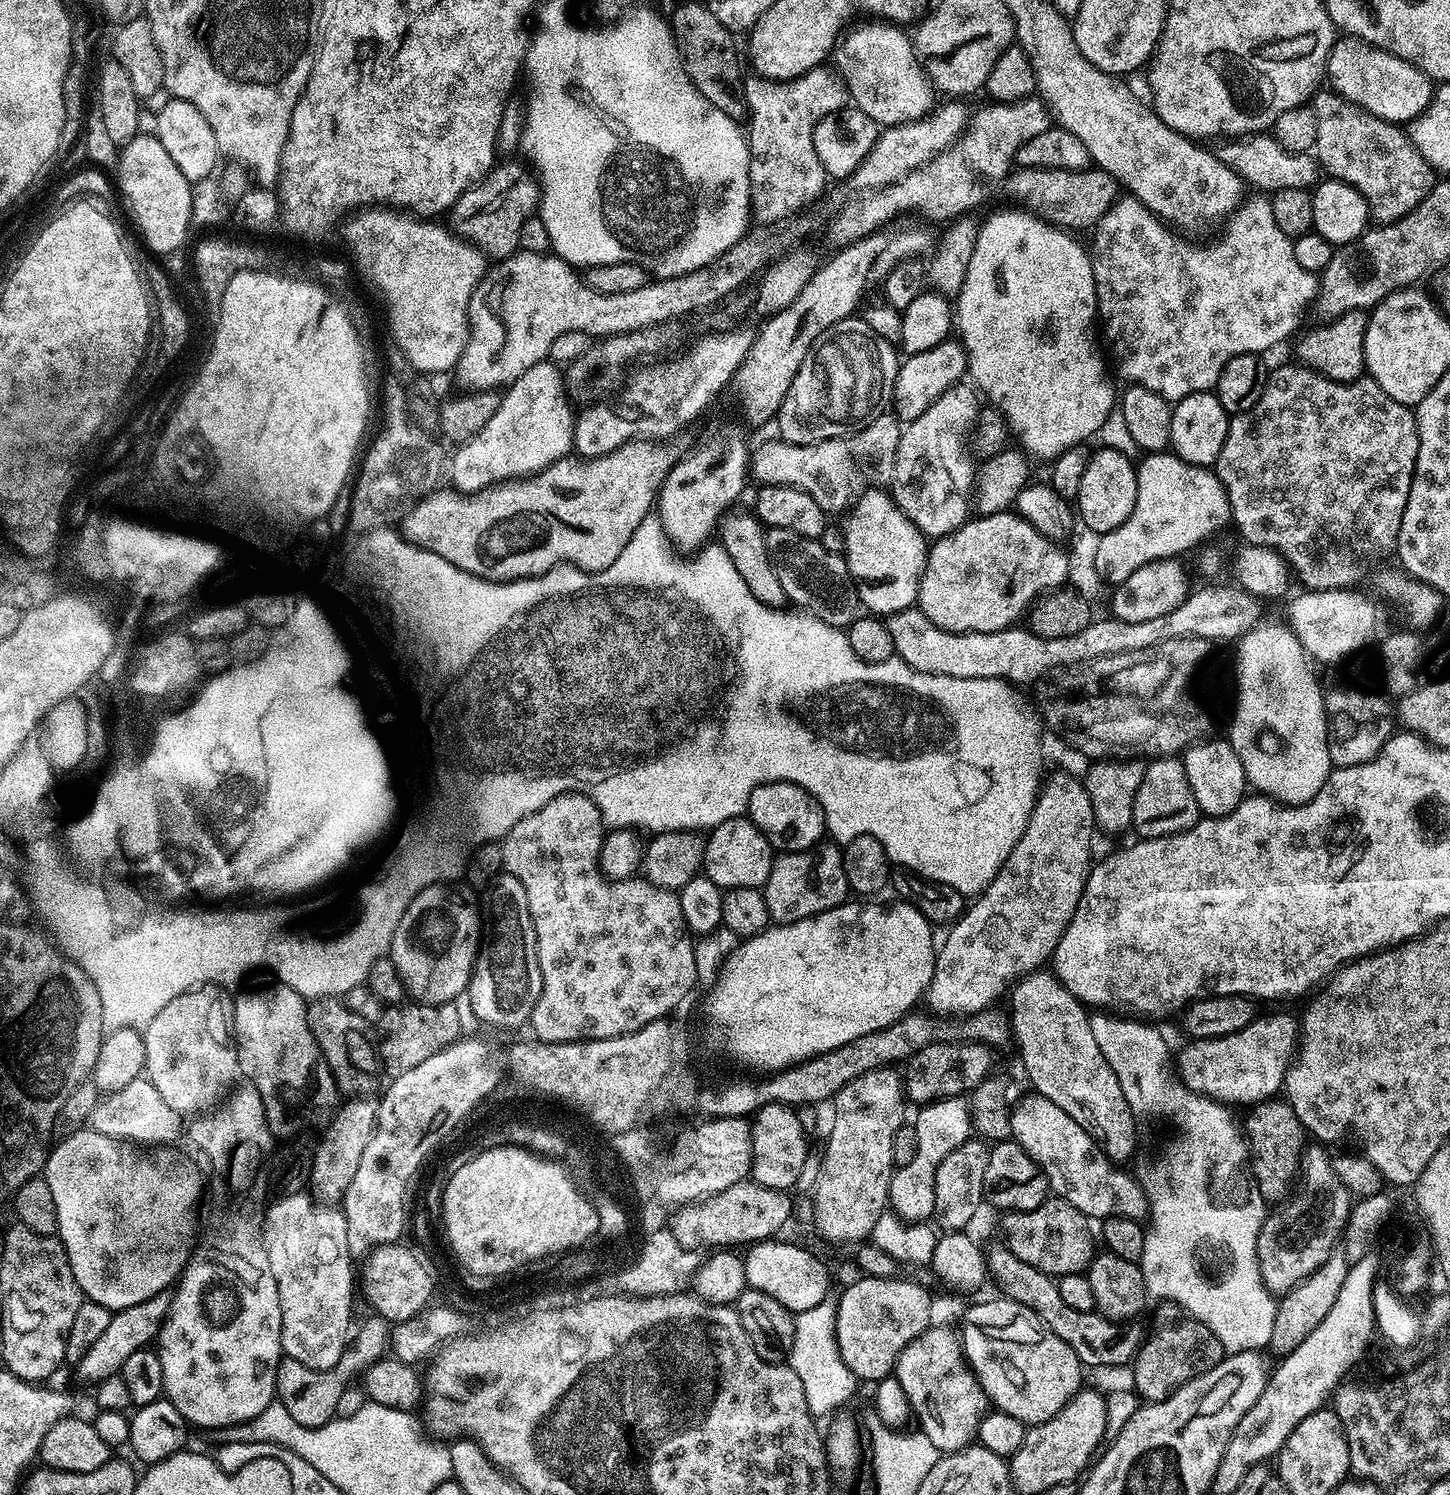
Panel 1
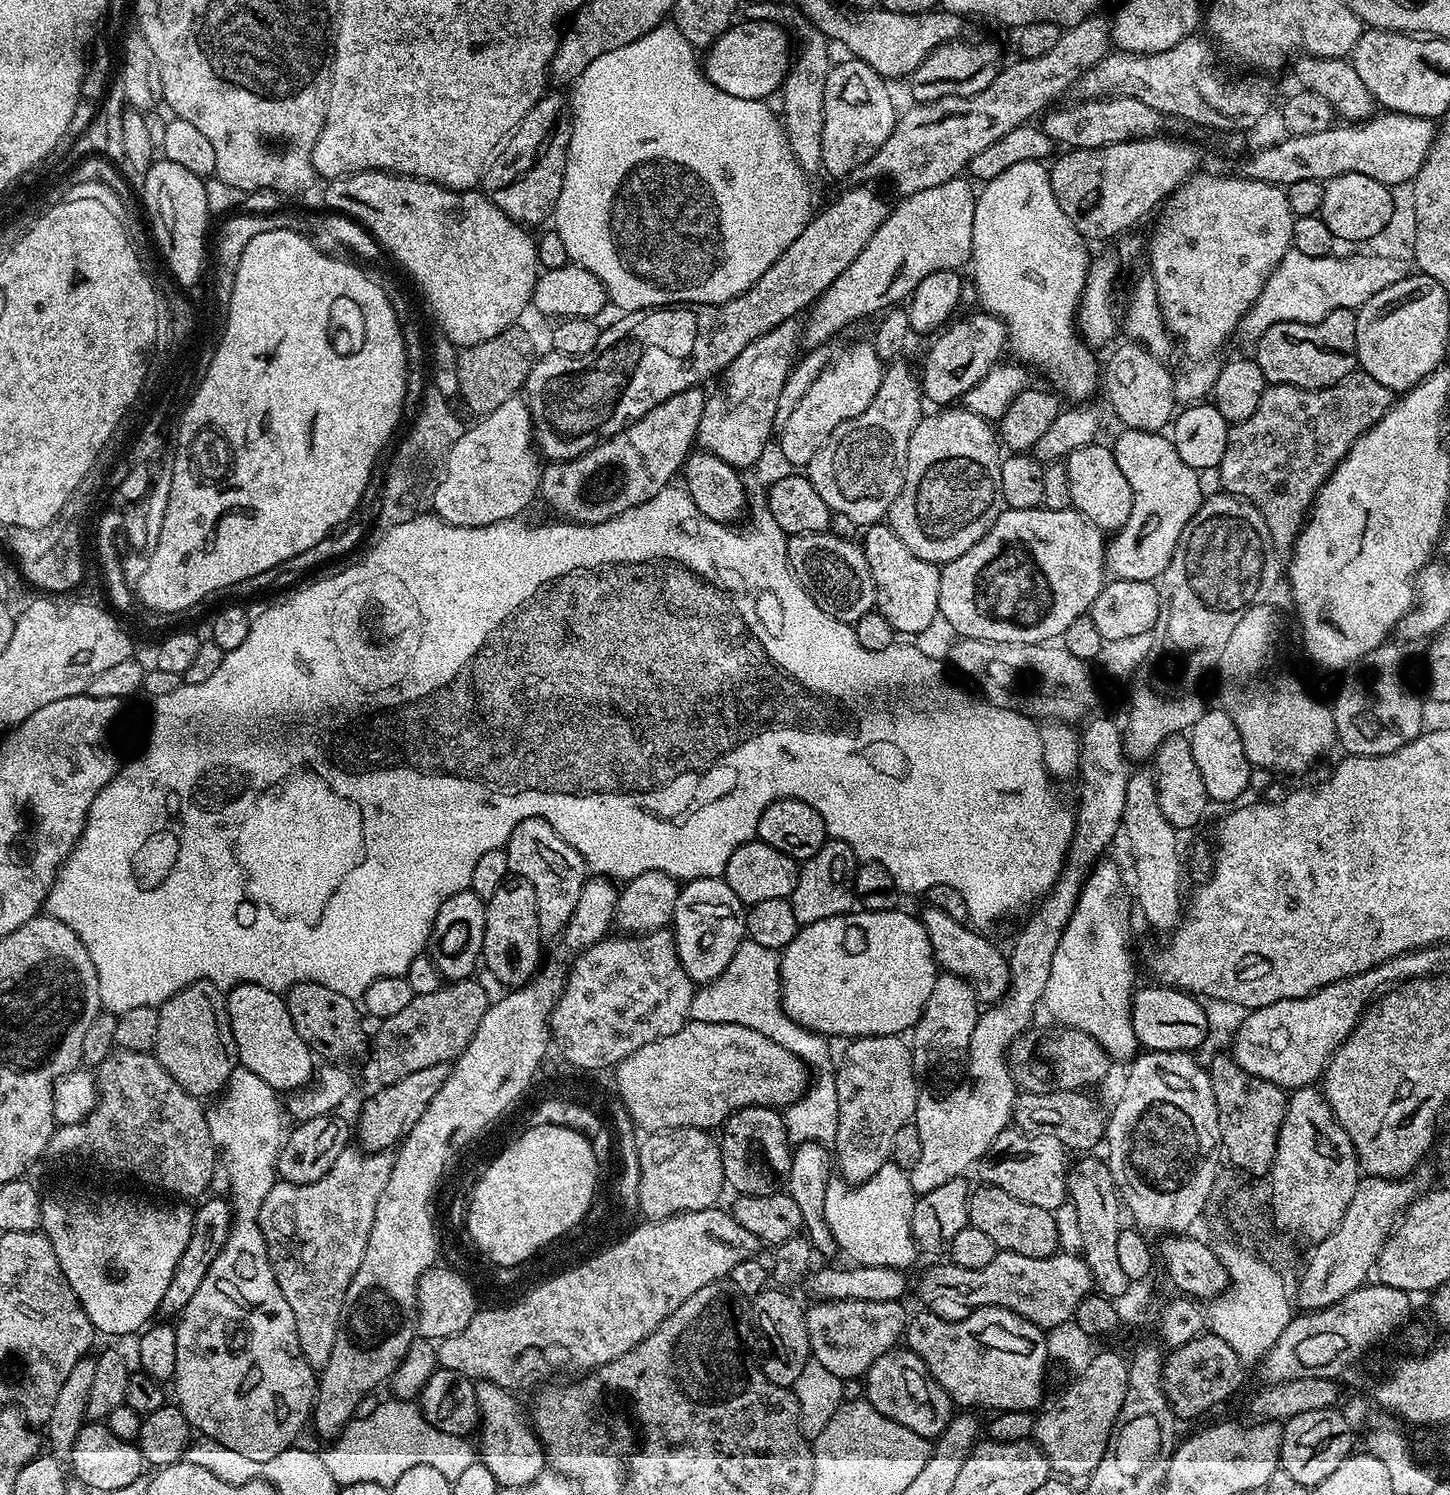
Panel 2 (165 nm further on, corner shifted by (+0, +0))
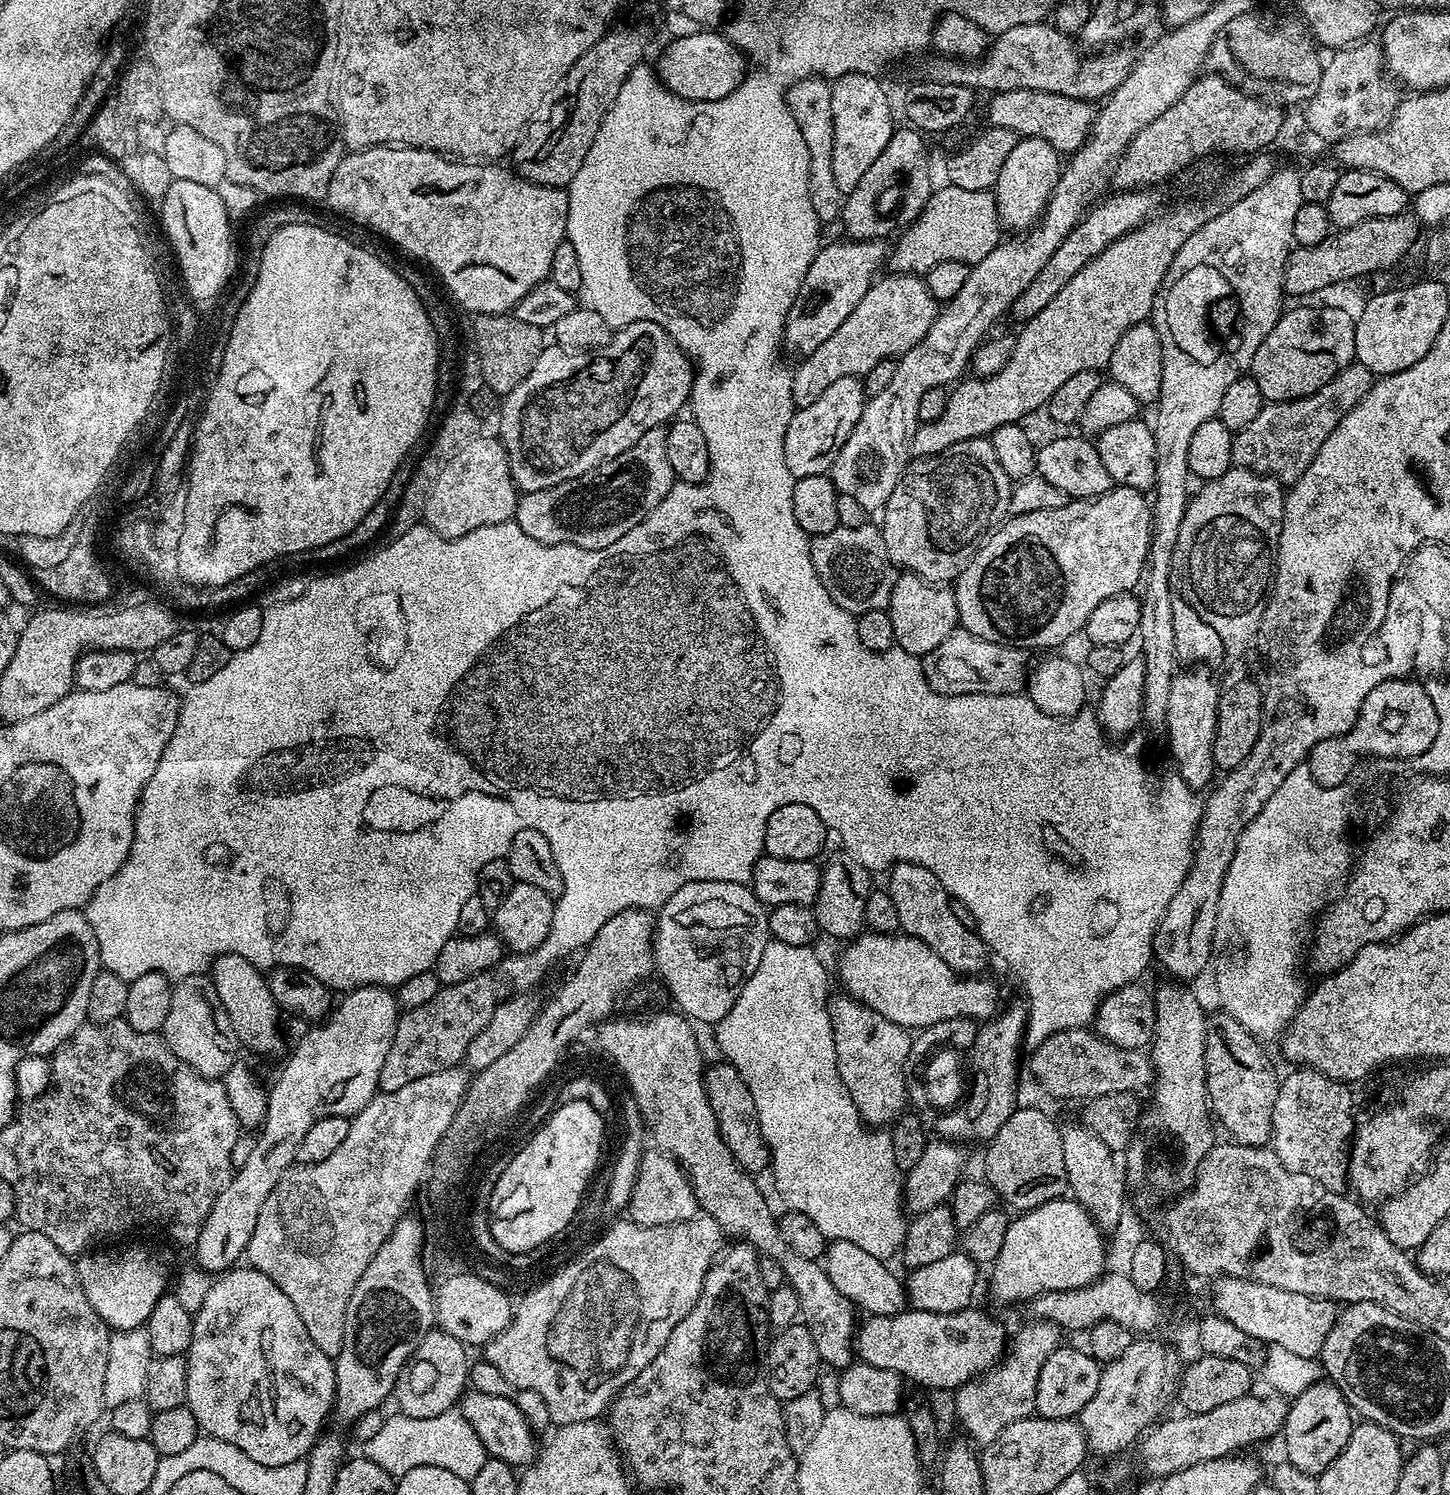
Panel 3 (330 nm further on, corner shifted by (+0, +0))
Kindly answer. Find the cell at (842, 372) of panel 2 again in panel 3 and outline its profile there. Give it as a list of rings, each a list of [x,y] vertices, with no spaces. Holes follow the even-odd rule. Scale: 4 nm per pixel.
[[[847,376],[826,386],[826,390],[822,390],[821,396],[810,402],[810,406],[797,408],[792,413],[784,439],[784,457],[786,470],[790,470],[793,478],[801,480],[831,473],[834,458],[838,458],[838,450],[842,450],[846,438],[850,438],[850,430],[854,430],[858,418],[862,418],[865,403],[861,381],[855,376]]]

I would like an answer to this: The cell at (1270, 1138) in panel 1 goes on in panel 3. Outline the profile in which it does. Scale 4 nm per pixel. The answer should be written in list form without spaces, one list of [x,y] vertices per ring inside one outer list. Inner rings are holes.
[[[1220,1010],[1205,1019],[1206,1024],[1206,1086],[1211,1111],[1233,1136],[1237,1145],[1258,1148],[1272,1138],[1274,1098],[1278,1098],[1281,1077],[1268,1057],[1263,1043],[1237,1022],[1227,1011]]]

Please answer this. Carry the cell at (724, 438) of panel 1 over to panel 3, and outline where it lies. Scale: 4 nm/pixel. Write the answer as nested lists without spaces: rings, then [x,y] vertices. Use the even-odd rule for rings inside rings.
[[[843,238],[837,244],[825,243],[817,252],[814,262],[806,270],[806,278],[798,290],[792,309],[784,323],[783,343],[800,351],[801,357],[809,356],[850,314],[854,306],[862,302],[866,290],[877,279],[878,273],[886,264],[886,244],[884,240],[854,240]]]

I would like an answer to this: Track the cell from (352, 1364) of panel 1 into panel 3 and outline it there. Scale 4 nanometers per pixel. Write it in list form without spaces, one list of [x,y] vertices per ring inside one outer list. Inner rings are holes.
[[[433,1328],[428,1331],[416,1345],[410,1358],[409,1366],[399,1374],[395,1382],[393,1397],[395,1398],[403,1415],[414,1418],[436,1417],[440,1413],[449,1411],[460,1399],[467,1387],[468,1370],[470,1359],[466,1354],[467,1347],[458,1342],[453,1335],[446,1334],[444,1331]]]

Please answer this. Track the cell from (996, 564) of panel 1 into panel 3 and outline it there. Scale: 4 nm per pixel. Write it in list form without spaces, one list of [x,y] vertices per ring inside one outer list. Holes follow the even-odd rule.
[[[1114,486],[1106,494],[1095,498],[1072,498],[1066,506],[1061,508],[1051,508],[1050,510],[1034,510],[1030,514],[1022,514],[1021,516],[1012,516],[1011,518],[1005,519],[1004,523],[988,537],[987,540],[981,544],[979,550],[974,554],[974,558],[970,558],[970,562],[962,570],[962,574],[956,577],[954,581],[954,591],[956,593],[956,619],[959,627],[965,628],[970,634],[974,634],[978,638],[982,638],[986,642],[994,642],[995,644],[1010,644],[1014,648],[1021,650],[1033,650],[1032,648],[1050,648],[1046,650],[1056,650],[1059,644],[1064,644],[1072,635],[1077,631],[1078,633],[1083,629],[1084,623],[1090,618],[1090,614],[1094,614],[1096,609],[1102,602],[1106,602],[1106,598],[1114,598],[1115,596],[1122,596],[1133,591],[1132,587],[1141,583],[1142,577],[1146,572],[1146,565],[1148,563],[1148,549],[1152,547],[1152,509],[1149,501],[1144,501],[1145,493],[1139,488],[1125,488],[1123,486]]]

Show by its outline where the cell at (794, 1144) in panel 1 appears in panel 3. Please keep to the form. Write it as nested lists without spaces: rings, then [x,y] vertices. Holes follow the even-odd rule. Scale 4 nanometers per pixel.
[[[719,1062],[705,1067],[704,1089],[710,1102],[710,1110],[714,1110],[714,1118],[720,1130],[720,1137],[726,1142],[730,1154],[740,1163],[741,1168],[749,1174],[757,1174],[769,1167],[770,1153],[764,1143],[764,1135],[758,1122],[758,1110],[754,1106],[754,1094],[746,1086],[742,1074],[730,1063]]]

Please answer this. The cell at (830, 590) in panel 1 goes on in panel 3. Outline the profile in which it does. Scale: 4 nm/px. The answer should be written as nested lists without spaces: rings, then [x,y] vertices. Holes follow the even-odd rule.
[[[869,522],[857,528],[839,527],[830,530],[830,534],[814,536],[810,540],[810,558],[814,562],[814,570],[822,586],[826,586],[826,594],[830,594],[830,598],[838,606],[842,606],[842,610],[852,613],[855,617],[862,615],[866,610],[887,609],[892,593],[894,565],[886,550],[883,531],[877,525],[875,528],[874,524]]]

